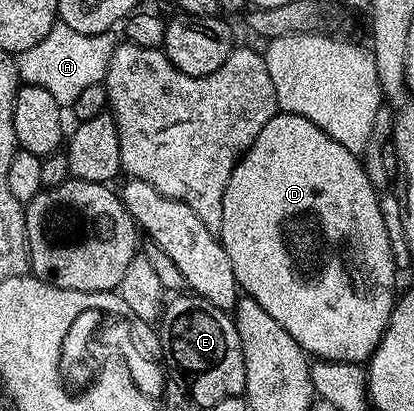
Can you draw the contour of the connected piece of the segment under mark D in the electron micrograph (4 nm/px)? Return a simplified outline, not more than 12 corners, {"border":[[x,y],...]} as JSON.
{"border":[[279,112],[220,241],[318,360],[362,364],[396,255],[357,153]]}

